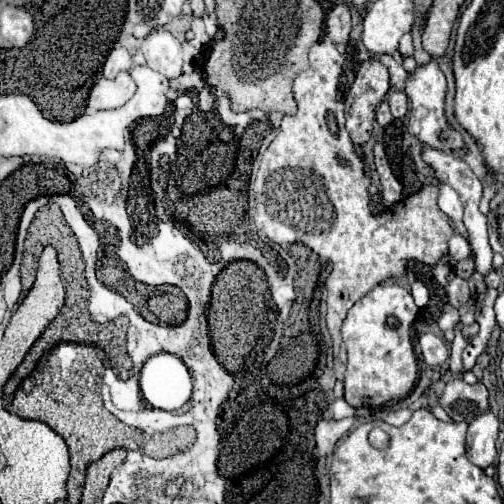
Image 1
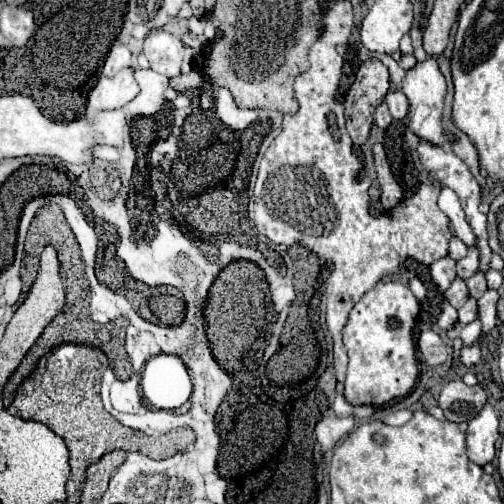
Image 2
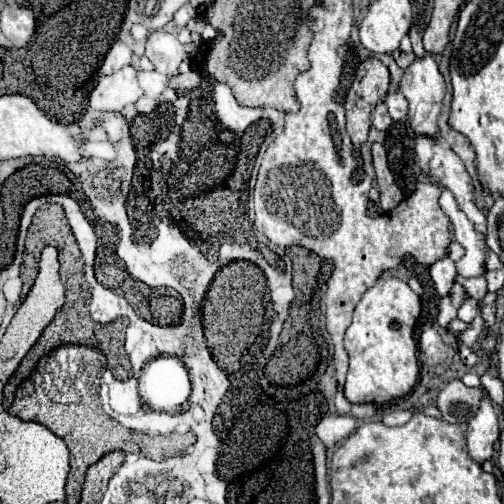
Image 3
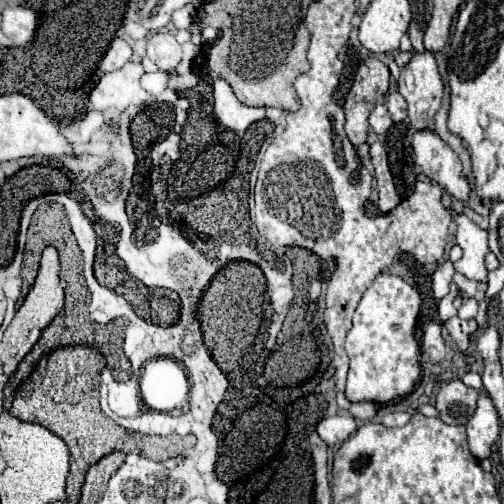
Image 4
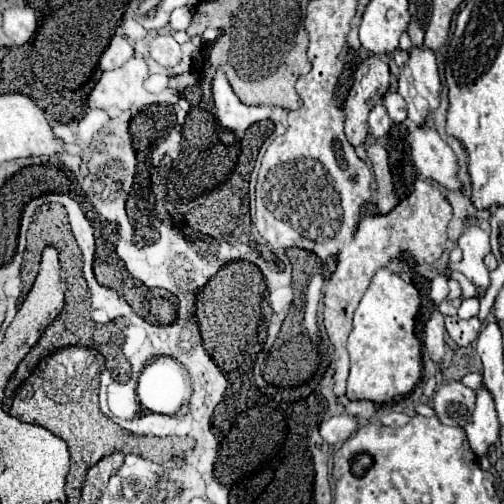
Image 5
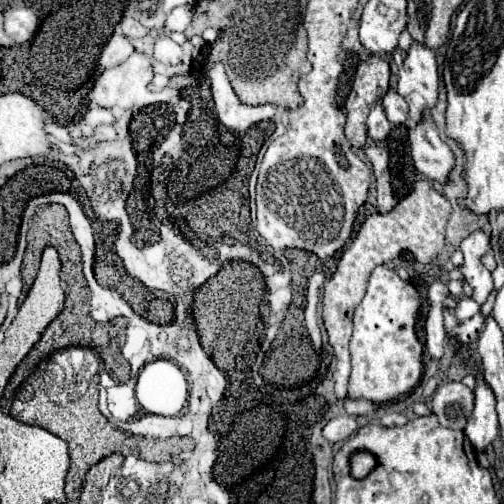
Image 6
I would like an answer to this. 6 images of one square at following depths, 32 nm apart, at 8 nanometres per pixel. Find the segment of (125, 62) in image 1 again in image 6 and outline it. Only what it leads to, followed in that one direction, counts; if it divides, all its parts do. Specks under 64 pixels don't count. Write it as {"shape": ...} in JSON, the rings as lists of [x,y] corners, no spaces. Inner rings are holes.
{"shape":[[[114,34],[110,38],[110,42],[106,44],[106,48],[102,50],[102,56],[100,56],[98,64],[102,68],[114,68],[114,66],[122,64],[132,52],[134,52],[134,46],[130,44],[130,40],[126,36]]]}

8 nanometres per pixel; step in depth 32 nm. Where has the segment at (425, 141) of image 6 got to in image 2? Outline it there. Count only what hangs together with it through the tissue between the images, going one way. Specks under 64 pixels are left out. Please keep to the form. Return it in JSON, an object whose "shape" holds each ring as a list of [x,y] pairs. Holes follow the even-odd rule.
{"shape":[[[420,142],[420,146],[418,146],[418,154],[420,154],[420,162],[422,162],[422,166],[432,174],[432,178],[438,180],[440,184],[452,188],[452,190],[458,194],[458,198],[460,198],[460,202],[462,202],[462,208],[464,208],[464,212],[466,212],[466,220],[468,220],[468,224],[470,224],[470,228],[472,228],[472,232],[474,232],[474,236],[476,236],[476,248],[478,248],[478,252],[480,252],[480,272],[486,274],[486,272],[490,270],[492,250],[490,250],[490,246],[488,246],[486,216],[478,210],[478,204],[480,204],[480,192],[482,192],[478,180],[470,174],[468,166],[466,166],[456,154],[452,154],[450,150],[442,148],[442,146],[432,146],[432,144],[428,144],[428,142]]]}

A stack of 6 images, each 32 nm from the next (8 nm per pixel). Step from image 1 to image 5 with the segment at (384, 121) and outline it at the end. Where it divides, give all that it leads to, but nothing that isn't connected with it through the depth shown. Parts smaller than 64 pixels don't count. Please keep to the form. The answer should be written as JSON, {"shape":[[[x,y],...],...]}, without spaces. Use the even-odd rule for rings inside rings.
{"shape":[[[376,104],[376,106],[372,108],[370,118],[368,118],[368,126],[370,126],[370,132],[372,132],[376,138],[384,136],[384,134],[390,130],[392,120],[390,120],[384,104]]]}

